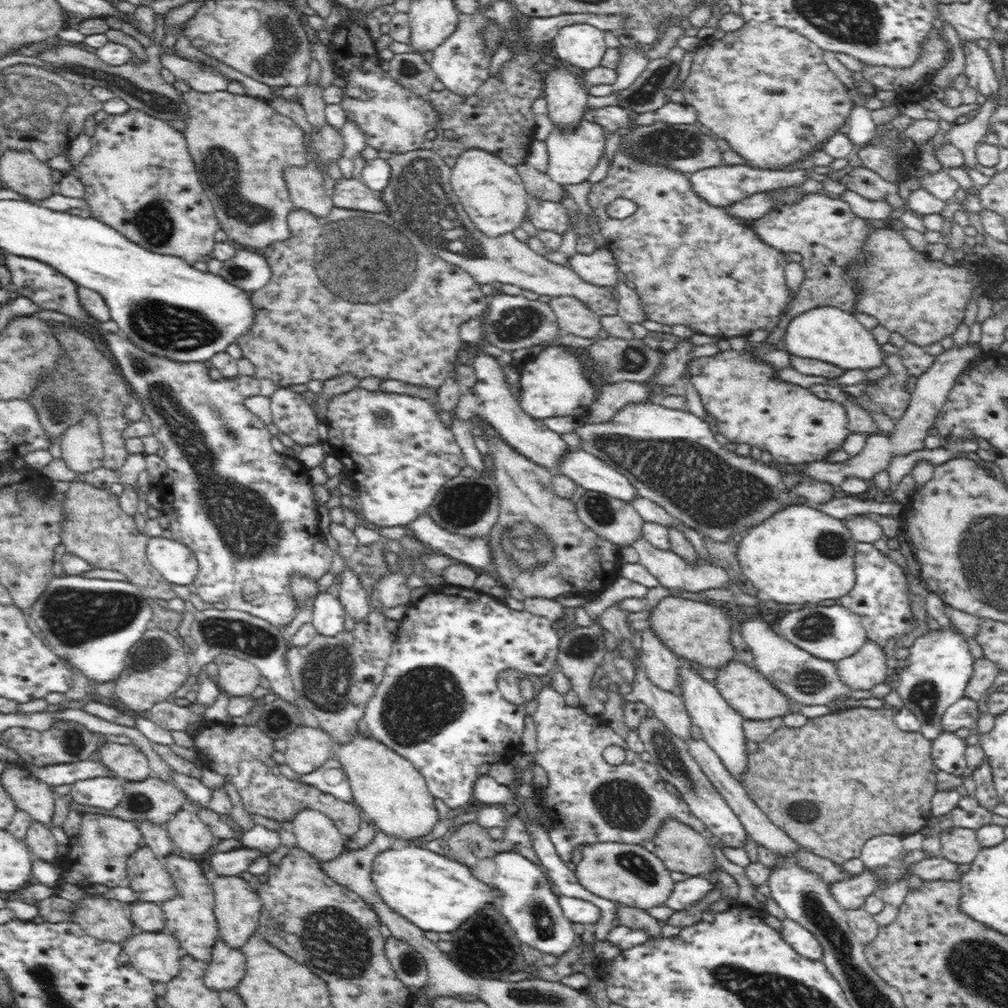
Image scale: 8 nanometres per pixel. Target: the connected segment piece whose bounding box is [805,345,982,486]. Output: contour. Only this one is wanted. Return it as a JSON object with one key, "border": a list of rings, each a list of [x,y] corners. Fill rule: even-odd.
{"border":[[[970,345],[964,348],[953,347],[943,351],[936,358],[934,364],[928,367],[924,374],[917,377],[916,388],[911,392],[908,408],[901,418],[894,422],[894,428],[890,435],[870,435],[862,452],[848,458],[848,460],[838,461],[834,464],[829,462],[809,462],[808,468],[805,469],[805,476],[829,482],[834,486],[840,486],[848,478],[853,480],[860,478],[867,481],[879,472],[888,470],[890,461],[894,457],[906,456],[911,452],[924,450],[926,448],[924,440],[931,432],[935,424],[936,415],[947,401],[948,395],[957,382],[957,378],[980,352],[982,352],[980,346],[972,347]]]}

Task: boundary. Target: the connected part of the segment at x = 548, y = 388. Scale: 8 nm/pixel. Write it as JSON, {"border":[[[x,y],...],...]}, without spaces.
{"border":[[[548,345],[538,354],[528,356],[512,363],[520,374],[520,398],[518,402],[527,412],[538,420],[552,416],[572,416],[587,414],[587,410],[602,393],[602,386],[610,385],[603,379],[603,366],[587,354],[587,349],[570,345]]]}

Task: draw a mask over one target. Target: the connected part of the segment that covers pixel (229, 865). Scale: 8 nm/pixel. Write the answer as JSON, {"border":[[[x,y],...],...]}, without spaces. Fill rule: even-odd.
{"border":[[[240,847],[227,852],[218,851],[211,856],[210,867],[212,871],[209,876],[234,877],[247,872],[249,864],[258,858],[268,857],[271,852],[264,852],[257,848]]]}

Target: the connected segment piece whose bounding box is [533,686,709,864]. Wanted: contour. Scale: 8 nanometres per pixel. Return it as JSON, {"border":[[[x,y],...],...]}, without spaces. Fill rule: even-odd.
{"border":[[[550,686],[542,687],[536,695],[536,702],[538,707],[533,714],[537,729],[535,762],[544,769],[548,777],[548,786],[536,788],[538,801],[550,819],[546,833],[558,857],[565,864],[571,862],[572,853],[579,846],[582,848],[586,845],[612,842],[640,845],[644,841],[652,841],[656,830],[666,819],[676,819],[700,834],[709,835],[705,822],[694,816],[686,801],[666,789],[666,782],[659,775],[656,765],[651,761],[644,761],[638,753],[632,751],[625,739],[604,724],[599,716],[588,715],[580,706],[570,706],[564,700],[564,695]],[[612,744],[626,750],[626,760],[618,766],[612,766],[602,758],[602,750]]]}

